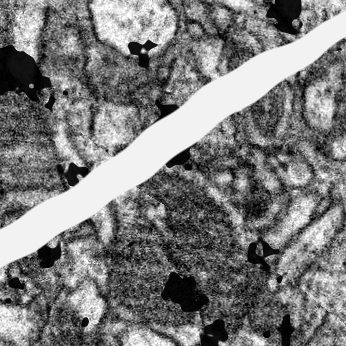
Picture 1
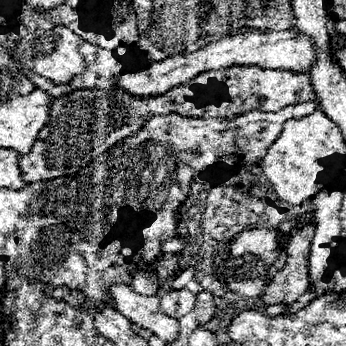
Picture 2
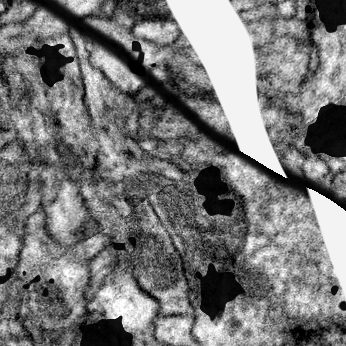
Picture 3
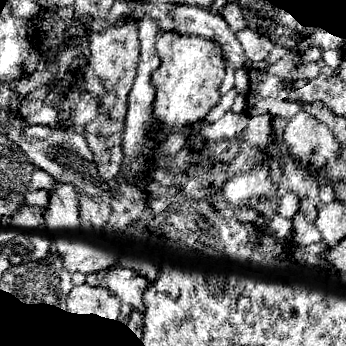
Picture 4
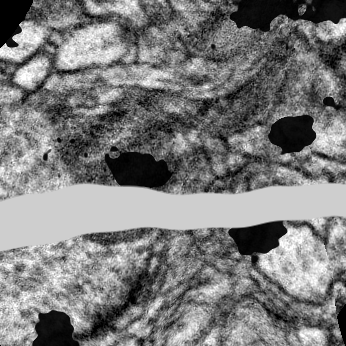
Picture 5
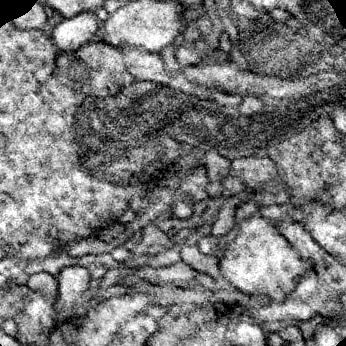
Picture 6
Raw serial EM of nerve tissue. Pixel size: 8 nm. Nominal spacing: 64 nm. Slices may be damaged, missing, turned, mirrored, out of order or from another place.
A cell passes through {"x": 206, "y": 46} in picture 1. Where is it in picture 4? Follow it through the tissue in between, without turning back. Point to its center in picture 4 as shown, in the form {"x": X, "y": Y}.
{"x": 312, "y": 142}

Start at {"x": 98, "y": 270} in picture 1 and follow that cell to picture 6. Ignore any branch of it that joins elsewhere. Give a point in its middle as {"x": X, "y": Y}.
{"x": 184, "y": 57}

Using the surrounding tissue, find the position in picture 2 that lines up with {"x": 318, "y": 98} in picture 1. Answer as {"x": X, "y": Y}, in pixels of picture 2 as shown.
{"x": 248, "y": 324}

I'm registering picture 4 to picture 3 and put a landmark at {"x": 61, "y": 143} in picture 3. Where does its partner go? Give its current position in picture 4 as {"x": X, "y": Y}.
{"x": 76, "y": 152}

